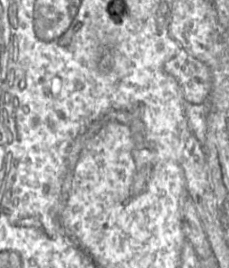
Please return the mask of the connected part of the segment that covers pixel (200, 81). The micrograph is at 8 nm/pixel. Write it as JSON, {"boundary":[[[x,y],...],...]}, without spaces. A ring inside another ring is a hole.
{"boundary":[[[180,49],[165,63],[164,69],[177,80],[186,102],[191,104],[209,102],[212,75],[211,69],[205,63]]]}

